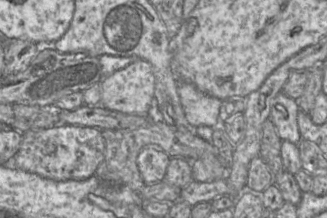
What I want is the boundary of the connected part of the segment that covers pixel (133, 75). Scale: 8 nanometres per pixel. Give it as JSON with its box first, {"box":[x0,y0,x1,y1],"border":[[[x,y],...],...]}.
{"box":[101,59,155,115],"border":[[[139,59],[124,69],[114,72],[101,80],[101,101],[104,108],[126,114],[147,115],[152,108],[155,91],[155,76],[152,65]]]}

